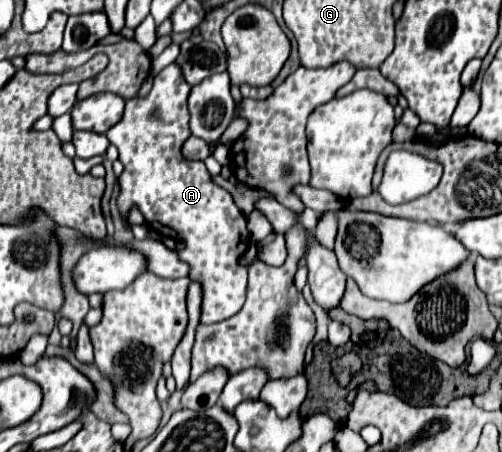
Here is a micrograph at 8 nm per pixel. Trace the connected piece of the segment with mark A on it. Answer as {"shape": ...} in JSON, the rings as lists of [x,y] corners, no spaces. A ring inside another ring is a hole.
{"shape":[[[174,63],[162,69],[154,77],[152,91],[146,97],[136,97],[126,101],[124,117],[116,123],[108,133],[108,141],[116,145],[120,153],[120,161],[124,165],[122,175],[118,177],[120,195],[118,207],[124,217],[128,217],[128,209],[136,205],[146,223],[162,237],[172,237],[176,241],[184,241],[186,247],[180,251],[182,261],[190,263],[190,279],[198,279],[204,287],[204,301],[202,301],[202,323],[220,323],[242,309],[246,299],[246,285],[248,285],[248,269],[238,265],[238,259],[246,253],[250,243],[250,231],[246,229],[246,217],[234,205],[232,195],[216,185],[204,167],[202,161],[188,161],[182,157],[182,145],[190,137],[190,113],[188,113],[188,95],[190,85],[186,83],[182,69]]]}

